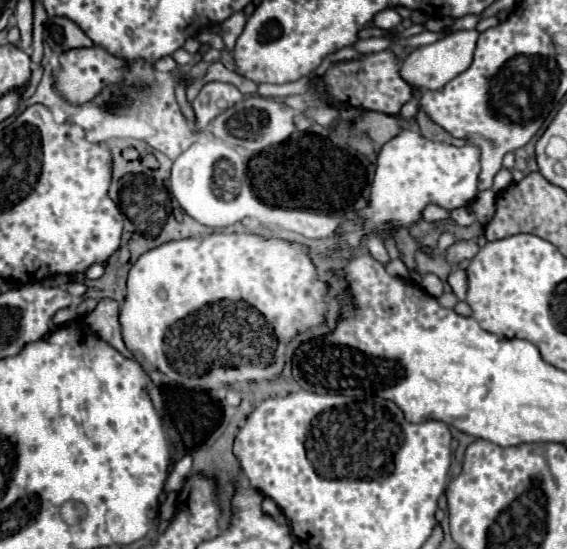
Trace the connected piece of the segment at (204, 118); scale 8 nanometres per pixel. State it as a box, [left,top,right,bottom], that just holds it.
[194,83,242,127]

